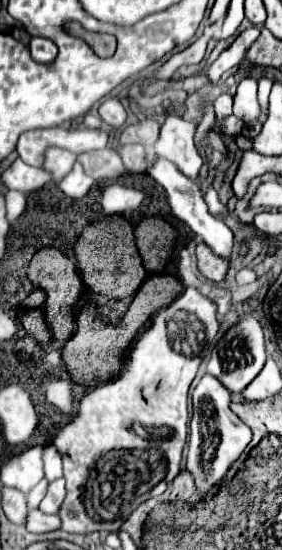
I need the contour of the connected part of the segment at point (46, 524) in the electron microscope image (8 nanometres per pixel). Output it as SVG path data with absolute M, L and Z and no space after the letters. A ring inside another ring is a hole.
M31 509L27 517L27 529L31 533L49 533L61 529L61 519L57 515L45 515L39 509Z

